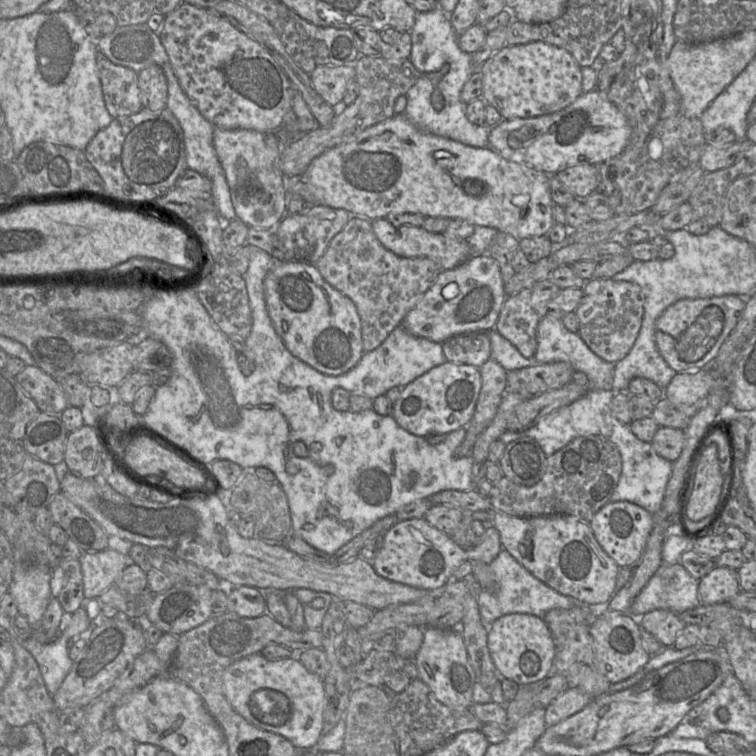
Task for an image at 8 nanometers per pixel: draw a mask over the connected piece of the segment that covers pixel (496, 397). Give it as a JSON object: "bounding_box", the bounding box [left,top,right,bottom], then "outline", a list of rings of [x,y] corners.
{"bounding_box":[467,359,507,432],"outline":[[[489,359],[479,368],[482,386],[474,414],[467,426],[472,425],[483,432],[493,419],[504,396],[507,371],[495,360]]]}

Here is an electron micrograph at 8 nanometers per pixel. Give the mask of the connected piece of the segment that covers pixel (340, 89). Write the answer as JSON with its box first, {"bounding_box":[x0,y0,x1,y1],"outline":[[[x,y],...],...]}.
{"bounding_box":[310,64,356,105],"outline":[[[353,64],[341,66],[319,66],[310,78],[317,93],[330,105],[342,102],[348,83],[356,79]]]}

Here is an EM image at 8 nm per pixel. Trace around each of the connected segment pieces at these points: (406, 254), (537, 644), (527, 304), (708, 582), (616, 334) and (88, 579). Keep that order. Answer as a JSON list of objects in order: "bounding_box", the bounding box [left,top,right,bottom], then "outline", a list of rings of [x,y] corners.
[{"bounding_box":[372,218,472,271],"outline":[[[386,218],[372,220],[372,227],[377,239],[387,250],[404,258],[429,258],[437,262],[442,271],[454,269],[472,257],[467,240],[457,239],[447,233],[431,233],[422,227],[410,225],[395,227]]]},{"bounding_box":[487,613,554,686],"outline":[[[513,613],[498,618],[488,629],[487,645],[499,675],[520,686],[541,681],[552,671],[554,638],[542,617]]]},{"bounding_box":[494,279,561,358],"outline":[[[548,279],[535,282],[532,286],[506,298],[494,329],[509,340],[526,358],[532,357],[537,349],[536,332],[539,322],[547,314],[547,306],[561,289]]]},{"bounding_box":[699,567,741,604],"outline":[[[715,567],[699,580],[700,604],[728,603],[741,592],[737,570]]]},{"bounding_box":[574,278,644,363],"outline":[[[593,278],[582,287],[583,297],[574,311],[579,319],[578,334],[601,359],[617,363],[631,350],[642,326],[644,300],[638,285],[611,278]]]},{"bounding_box":[79,549,133,599],"outline":[[[111,549],[83,552],[79,558],[85,599],[97,598],[115,585],[123,570],[133,564],[131,557]]]}]

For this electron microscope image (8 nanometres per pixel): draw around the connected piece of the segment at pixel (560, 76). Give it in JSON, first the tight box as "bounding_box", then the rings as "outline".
{"bounding_box":[477,41,583,120],"outline":[[[543,41],[505,45],[477,68],[482,75],[481,98],[495,107],[504,120],[551,114],[583,93],[581,68],[567,50]]]}

